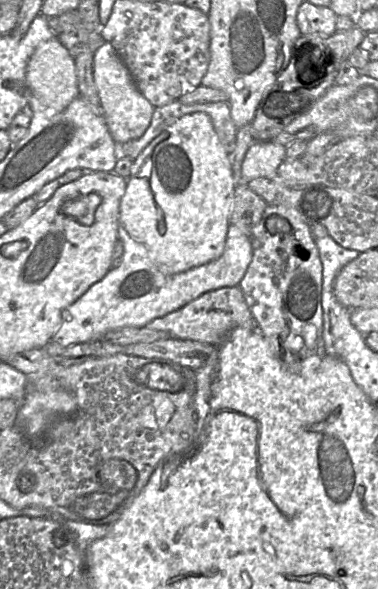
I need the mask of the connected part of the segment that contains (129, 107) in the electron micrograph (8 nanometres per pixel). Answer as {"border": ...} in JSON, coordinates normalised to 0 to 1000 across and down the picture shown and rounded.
{"border":[[[286,71],[249,88],[246,131],[265,165],[270,194],[302,239],[325,244],[370,234],[399,209],[410,182],[368,154],[339,115]]]}

